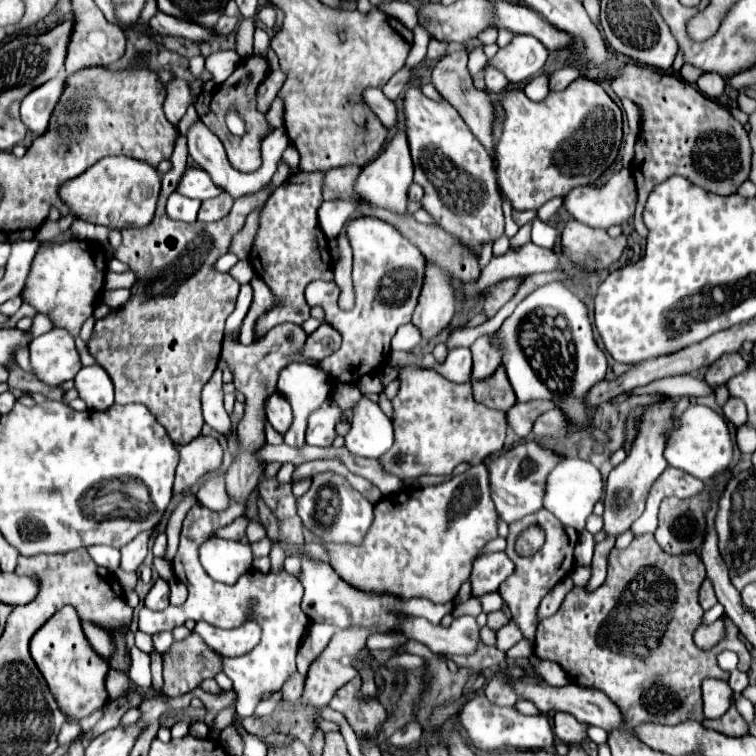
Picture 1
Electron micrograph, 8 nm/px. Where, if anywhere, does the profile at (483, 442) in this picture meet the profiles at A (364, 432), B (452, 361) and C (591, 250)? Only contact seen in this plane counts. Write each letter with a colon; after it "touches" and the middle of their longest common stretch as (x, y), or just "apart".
A: touches (393, 440)
B: touches (449, 379)
C: apart

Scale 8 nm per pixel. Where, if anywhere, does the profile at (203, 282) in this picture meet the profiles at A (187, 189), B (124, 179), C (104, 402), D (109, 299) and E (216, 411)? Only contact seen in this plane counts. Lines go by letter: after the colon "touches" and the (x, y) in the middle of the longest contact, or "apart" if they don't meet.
A: touches (181, 178)
B: touches (154, 211)
C: touches (110, 378)
D: touches (123, 303)
E: touches (201, 392)

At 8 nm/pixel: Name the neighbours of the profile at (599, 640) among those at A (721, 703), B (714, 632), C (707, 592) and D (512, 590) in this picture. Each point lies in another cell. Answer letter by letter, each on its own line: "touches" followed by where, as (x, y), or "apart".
A: touches (702, 692)
B: touches (715, 644)
C: touches (698, 595)
D: touches (536, 633)

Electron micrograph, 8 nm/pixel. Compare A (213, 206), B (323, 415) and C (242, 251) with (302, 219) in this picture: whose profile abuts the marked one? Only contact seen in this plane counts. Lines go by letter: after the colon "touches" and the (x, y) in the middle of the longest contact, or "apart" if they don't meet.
A: apart
B: touches (307, 286)
C: touches (257, 230)

